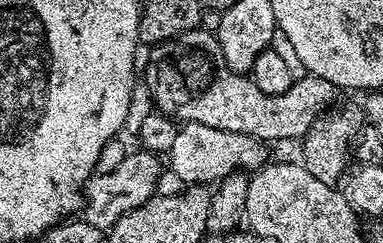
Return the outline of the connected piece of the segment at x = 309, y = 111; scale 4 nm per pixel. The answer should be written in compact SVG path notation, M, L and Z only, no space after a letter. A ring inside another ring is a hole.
M200 26L180 36L172 36L150 49L147 88L156 104L154 107L179 122L205 123L218 130L253 136L262 142L302 141L316 117L324 111L323 92L331 92L332 84L325 82L325 78L307 74L302 79L292 79L285 94L265 94L257 90L254 79L231 72L222 57L216 33L205 29Z

